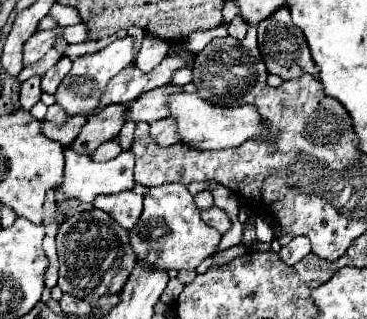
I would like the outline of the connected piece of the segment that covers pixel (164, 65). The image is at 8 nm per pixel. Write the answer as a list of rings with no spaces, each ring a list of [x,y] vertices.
[[[166,56],[152,72],[142,72],[140,68],[126,68],[126,70],[122,70],[118,76],[114,76],[112,80],[110,80],[110,84],[106,86],[106,90],[104,90],[104,94],[102,94],[102,100],[100,100],[100,108],[98,108],[98,112],[102,110],[102,108],[106,108],[108,104],[122,104],[122,102],[132,102],[132,100],[136,100],[142,92],[148,92],[148,90],[152,90],[152,88],[160,88],[160,86],[164,86],[164,84],[168,84],[170,82],[170,78],[172,78],[172,72],[176,70],[176,68],[182,68],[184,66],[184,62],[178,58],[178,56],[174,56],[174,58],[170,58],[170,56]]]

